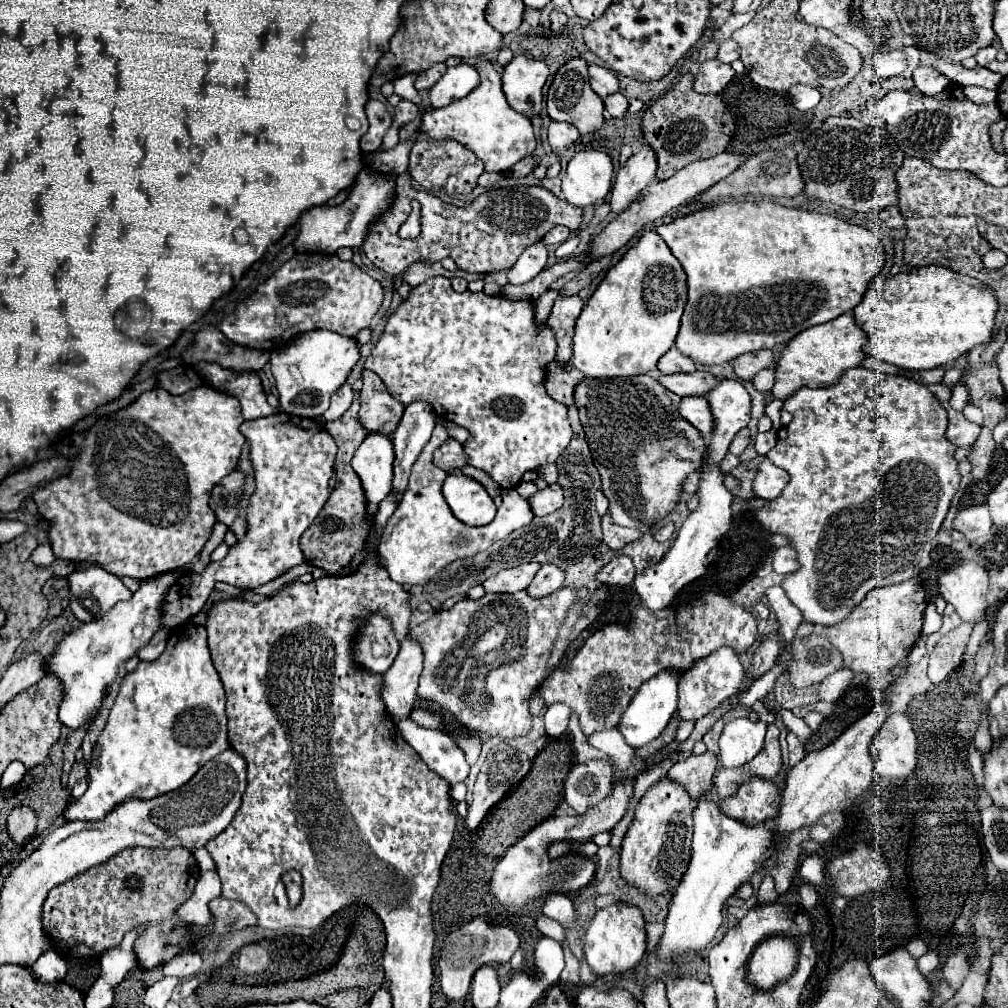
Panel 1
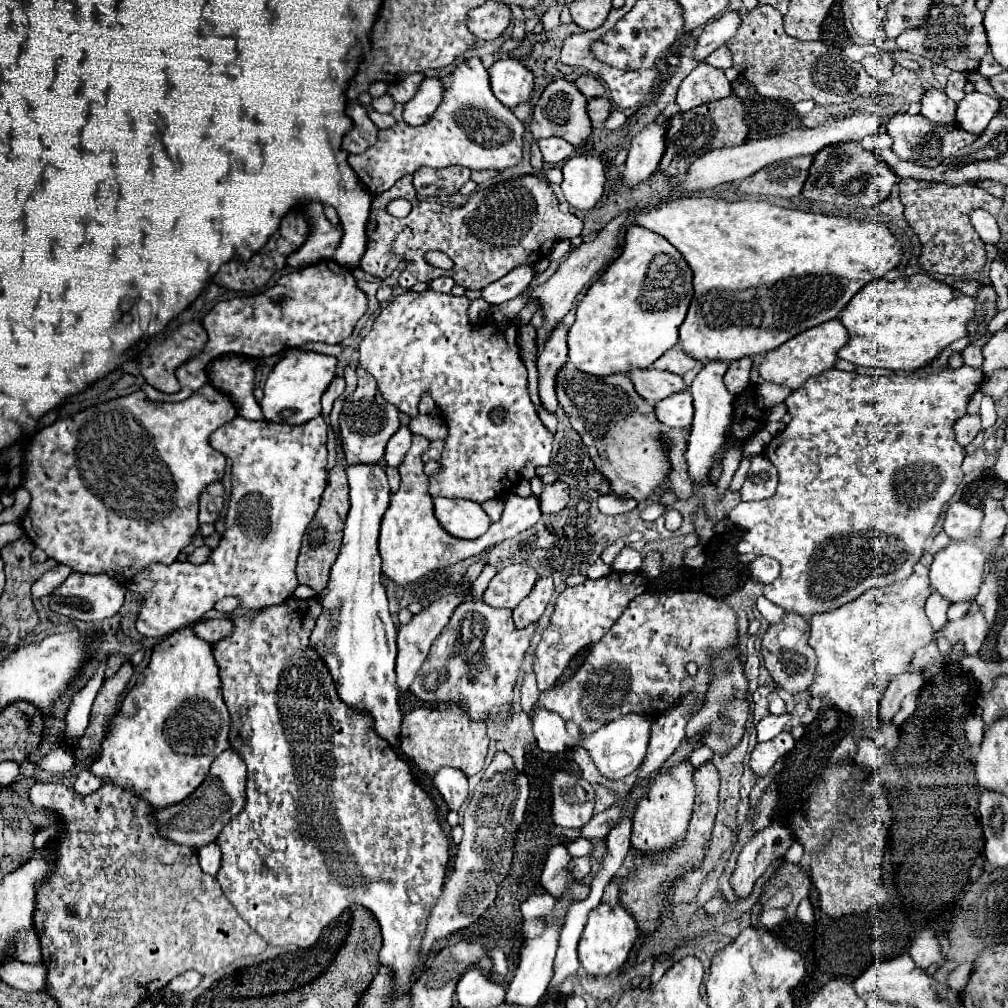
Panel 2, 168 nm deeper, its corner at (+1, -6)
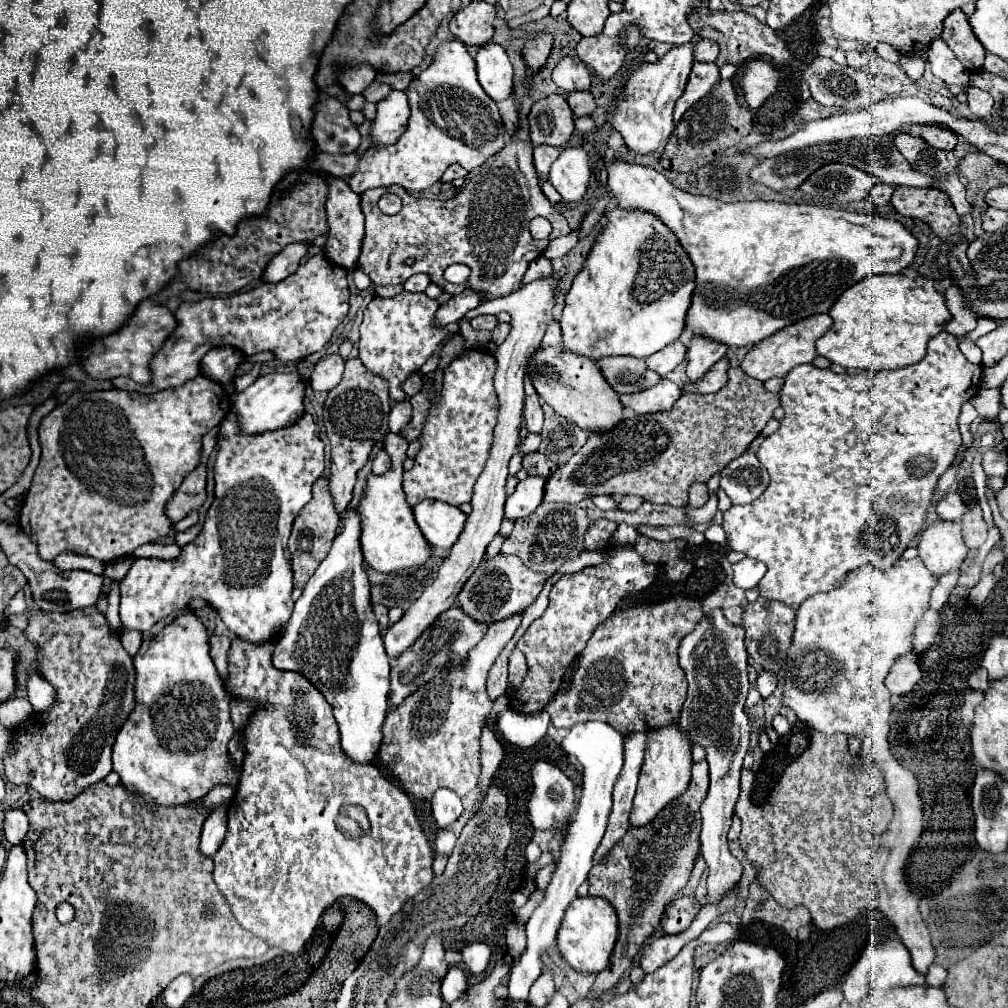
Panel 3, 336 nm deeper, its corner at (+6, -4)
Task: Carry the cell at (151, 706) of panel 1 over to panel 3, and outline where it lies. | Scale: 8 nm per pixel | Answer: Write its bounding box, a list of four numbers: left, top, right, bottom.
[113,611,241,807]

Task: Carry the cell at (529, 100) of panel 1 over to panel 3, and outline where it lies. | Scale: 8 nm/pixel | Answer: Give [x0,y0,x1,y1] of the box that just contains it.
[477,43,513,101]

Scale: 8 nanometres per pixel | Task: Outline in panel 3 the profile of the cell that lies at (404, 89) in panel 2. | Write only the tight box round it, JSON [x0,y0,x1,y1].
[361,81,391,103]

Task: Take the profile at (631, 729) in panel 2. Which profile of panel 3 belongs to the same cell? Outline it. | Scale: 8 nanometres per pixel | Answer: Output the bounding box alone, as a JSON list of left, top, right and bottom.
[509,721,623,1001]

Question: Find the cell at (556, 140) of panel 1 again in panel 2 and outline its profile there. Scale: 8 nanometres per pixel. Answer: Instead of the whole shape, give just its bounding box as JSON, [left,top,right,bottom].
[536,137,574,163]

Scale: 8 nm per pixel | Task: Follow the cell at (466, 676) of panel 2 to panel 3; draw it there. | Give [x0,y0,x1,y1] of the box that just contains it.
[389,607,487,707]

